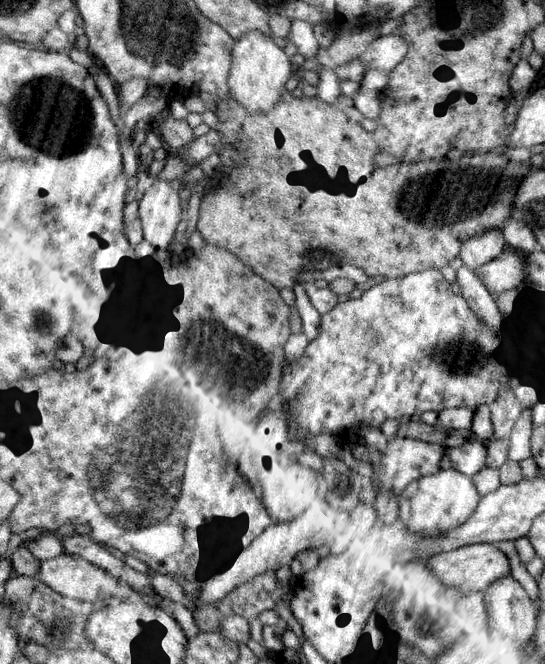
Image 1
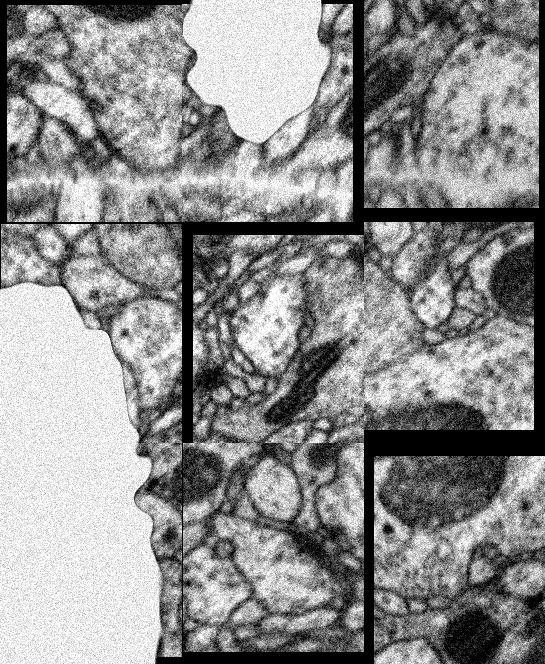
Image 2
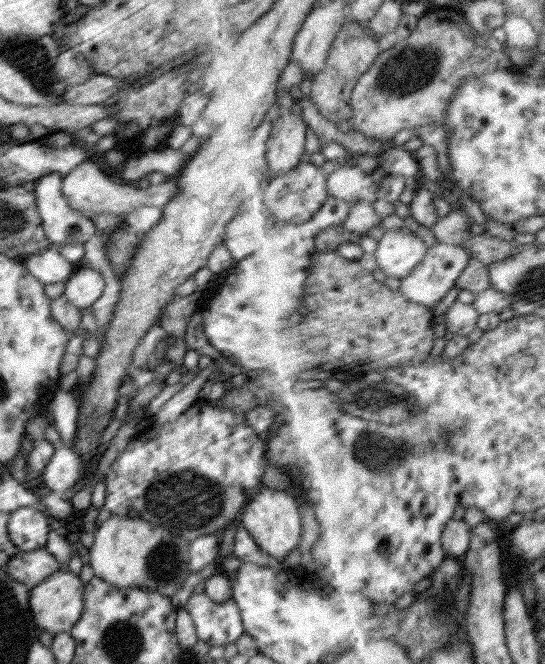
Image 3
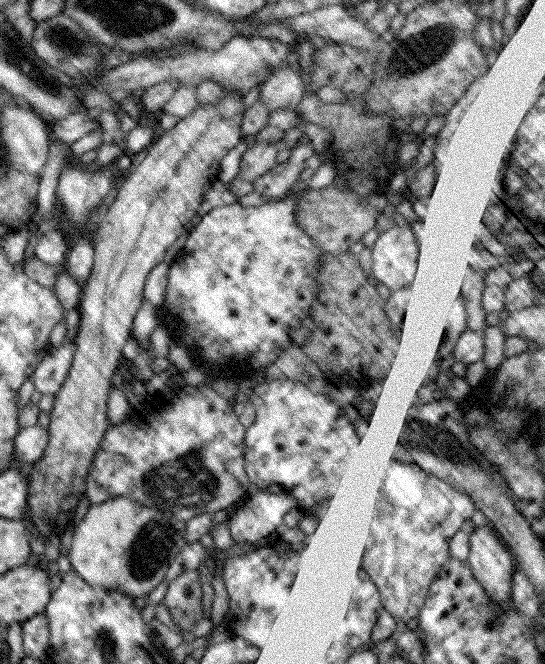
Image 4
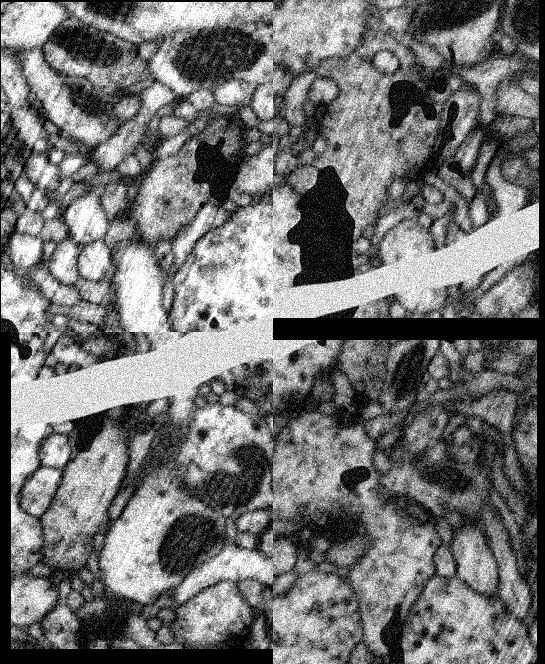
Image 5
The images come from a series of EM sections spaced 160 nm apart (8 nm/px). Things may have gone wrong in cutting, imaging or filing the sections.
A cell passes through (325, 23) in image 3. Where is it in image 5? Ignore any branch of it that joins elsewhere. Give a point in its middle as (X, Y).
(268, 100)

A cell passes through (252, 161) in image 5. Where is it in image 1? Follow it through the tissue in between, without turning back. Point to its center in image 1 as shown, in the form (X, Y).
(259, 68)

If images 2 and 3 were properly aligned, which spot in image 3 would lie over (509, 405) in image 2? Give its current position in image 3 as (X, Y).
(506, 405)

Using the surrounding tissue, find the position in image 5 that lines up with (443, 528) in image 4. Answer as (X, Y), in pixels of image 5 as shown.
(432, 552)

